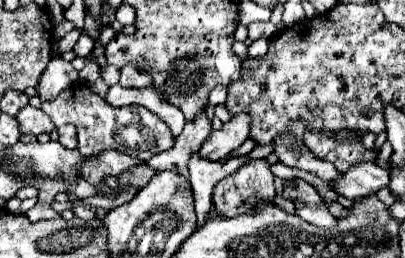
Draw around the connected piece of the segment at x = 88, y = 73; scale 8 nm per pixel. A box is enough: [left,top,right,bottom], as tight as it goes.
[79,63,100,84]

